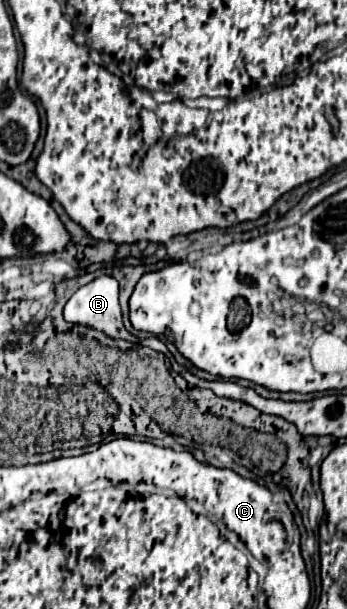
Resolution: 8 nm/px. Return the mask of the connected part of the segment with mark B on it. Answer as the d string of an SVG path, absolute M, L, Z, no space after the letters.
M99 276L93 282L81 286L71 300L65 306L65 320L71 324L79 324L79 326L87 326L93 330L103 332L109 338L123 338L129 342L135 342L133 336L123 328L123 320L121 320L121 308L119 308L119 284L115 278L111 276Z

